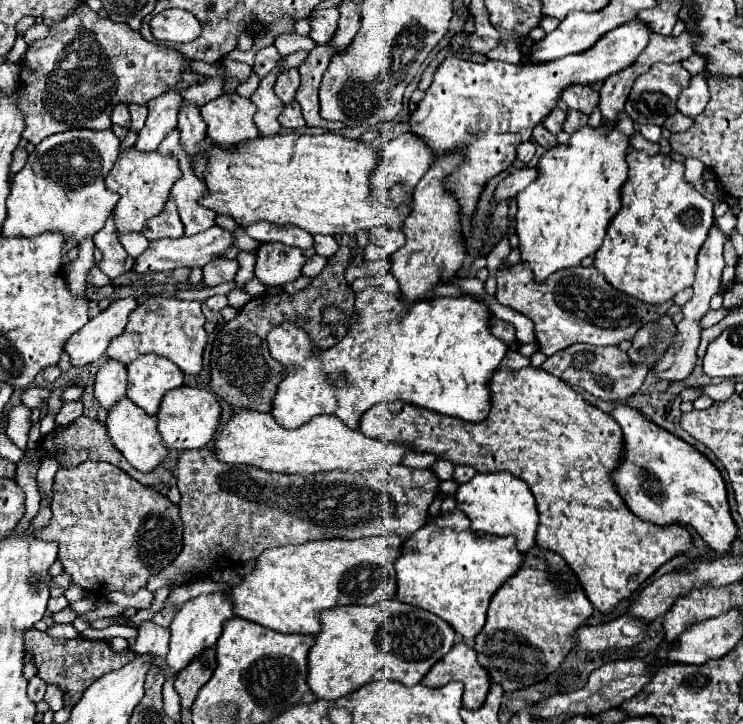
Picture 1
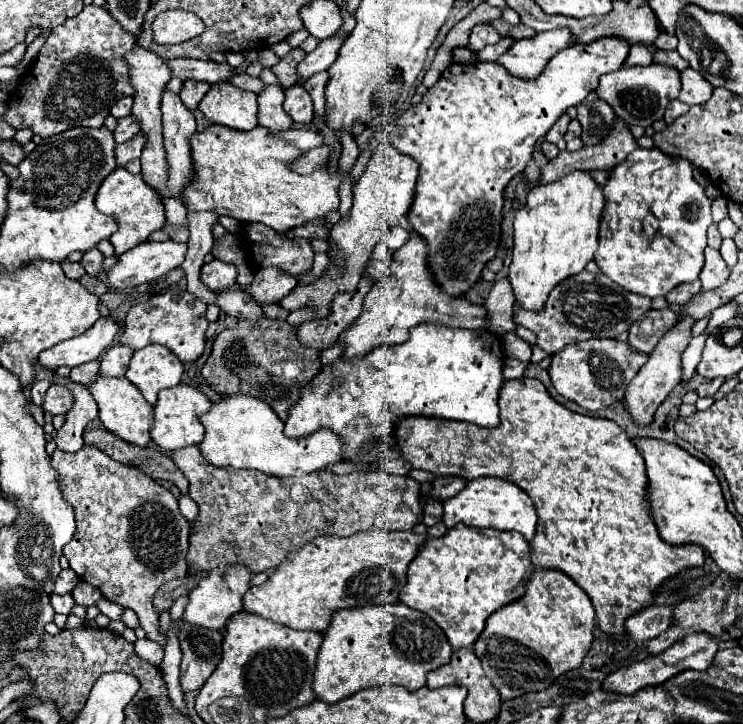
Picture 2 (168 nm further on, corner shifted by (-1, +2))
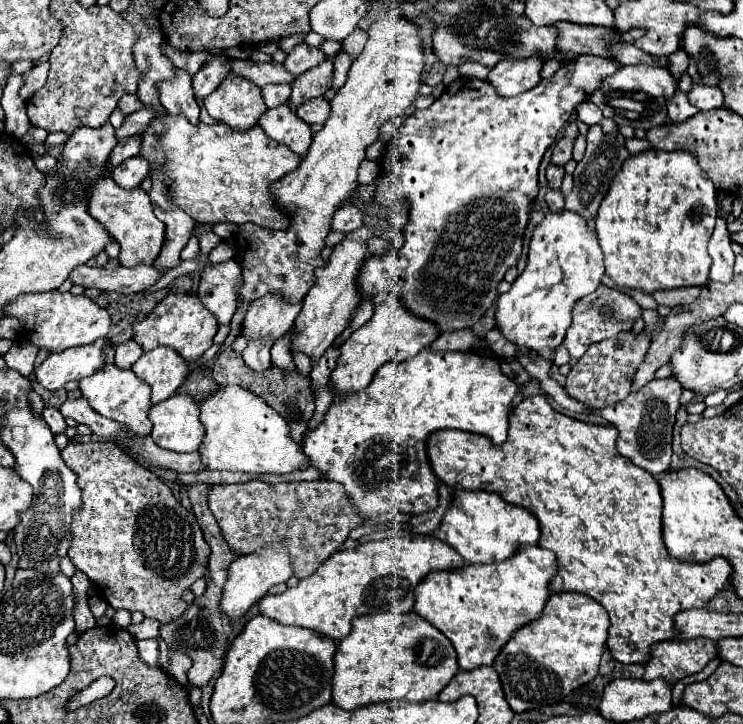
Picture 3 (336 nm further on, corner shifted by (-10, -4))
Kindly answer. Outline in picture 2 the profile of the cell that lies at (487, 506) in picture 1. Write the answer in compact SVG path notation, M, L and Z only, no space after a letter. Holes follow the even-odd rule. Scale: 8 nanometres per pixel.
M477 478L467 482L467 486L455 494L453 498L445 500L443 508L443 522L447 528L453 528L455 524L463 522L465 526L473 528L495 528L495 530L515 530L523 534L525 540L531 540L535 534L537 514L531 498L509 480L501 478Z

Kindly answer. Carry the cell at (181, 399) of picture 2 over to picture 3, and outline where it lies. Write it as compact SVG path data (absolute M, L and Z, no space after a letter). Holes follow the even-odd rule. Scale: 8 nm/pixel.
M174 394L170 398L166 398L164 402L156 404L150 408L150 420L154 424L152 428L152 440L172 452L196 452L202 444L204 438L204 426L198 420L198 404L194 402L194 398L184 396L184 394Z

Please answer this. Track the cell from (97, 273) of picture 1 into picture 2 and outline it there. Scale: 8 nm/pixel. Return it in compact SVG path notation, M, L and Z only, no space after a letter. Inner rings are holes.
M93 248L93 250L83 254L81 264L83 264L83 268L85 268L85 272L89 276L97 276L103 270L103 256L101 256L101 252L97 248Z

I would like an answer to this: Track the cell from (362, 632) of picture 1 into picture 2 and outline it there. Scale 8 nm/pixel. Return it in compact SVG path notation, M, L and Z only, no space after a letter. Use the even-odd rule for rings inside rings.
M397 602L391 606L367 606L335 610L317 656L313 690L319 700L335 704L363 688L397 684L407 690L425 686L427 672L449 662L453 648L437 622Z

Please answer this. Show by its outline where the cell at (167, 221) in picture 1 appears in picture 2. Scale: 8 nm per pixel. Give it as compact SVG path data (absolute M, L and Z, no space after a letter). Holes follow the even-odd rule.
M165 224L165 230L169 232L171 240L175 240L175 242L187 242L187 238L189 238L189 232L187 232L185 226L169 226L169 224Z

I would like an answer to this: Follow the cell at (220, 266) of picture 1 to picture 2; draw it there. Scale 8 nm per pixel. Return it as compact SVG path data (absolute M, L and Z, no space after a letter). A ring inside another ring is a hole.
M217 258L211 260L209 264L203 264L203 268L201 268L201 280L213 292L219 292L219 290L225 290L225 288L233 286L235 278L237 278L235 266L227 264L227 262L221 262Z

